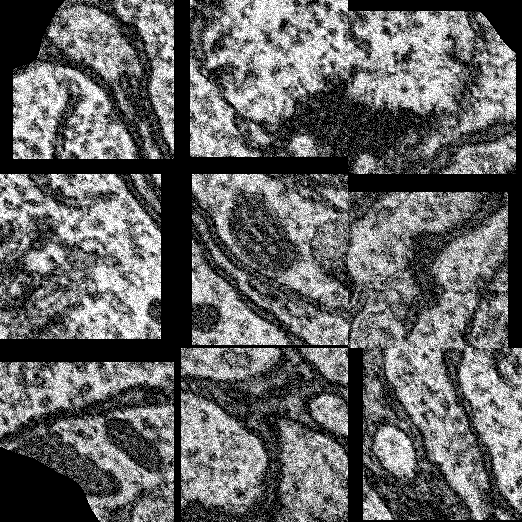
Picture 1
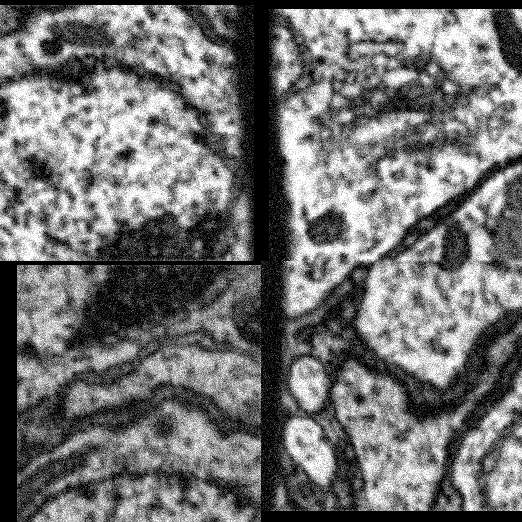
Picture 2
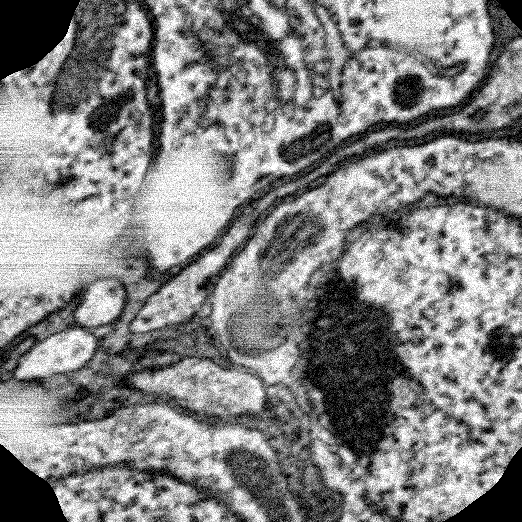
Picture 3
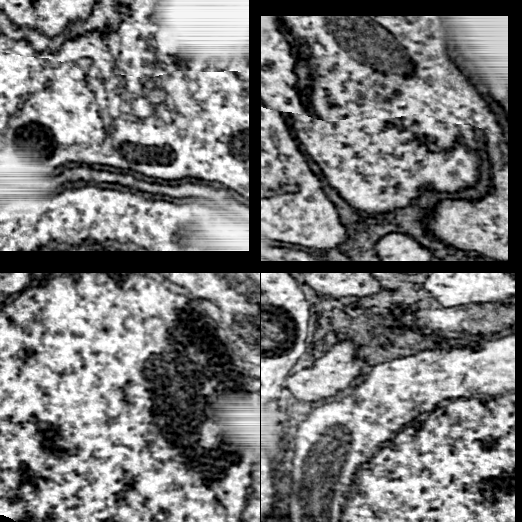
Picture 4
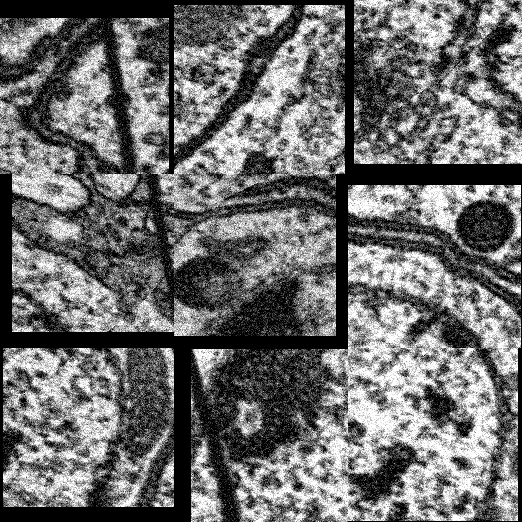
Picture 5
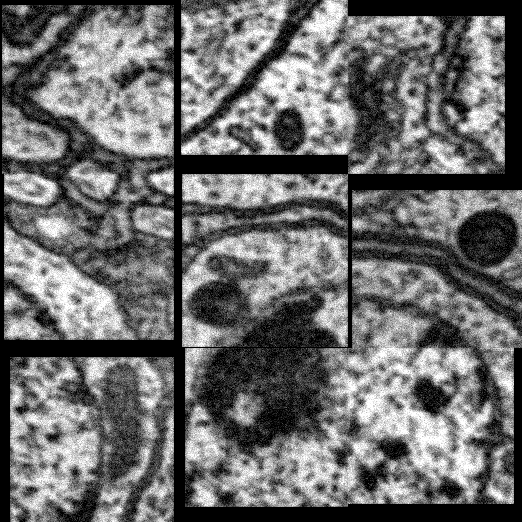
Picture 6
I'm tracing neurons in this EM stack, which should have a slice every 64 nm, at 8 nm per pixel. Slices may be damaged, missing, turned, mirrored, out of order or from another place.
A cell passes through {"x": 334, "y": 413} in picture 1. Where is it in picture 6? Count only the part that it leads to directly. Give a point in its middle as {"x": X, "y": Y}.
{"x": 97, "y": 175}

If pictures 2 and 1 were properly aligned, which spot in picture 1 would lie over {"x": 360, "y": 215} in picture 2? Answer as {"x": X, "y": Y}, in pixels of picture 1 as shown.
{"x": 145, "y": 329}

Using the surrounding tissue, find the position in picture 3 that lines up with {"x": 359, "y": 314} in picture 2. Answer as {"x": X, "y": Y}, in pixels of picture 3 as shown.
{"x": 118, "y": 216}

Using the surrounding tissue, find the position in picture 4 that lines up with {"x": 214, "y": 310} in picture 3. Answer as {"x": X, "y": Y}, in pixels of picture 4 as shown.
{"x": 300, "y": 299}

